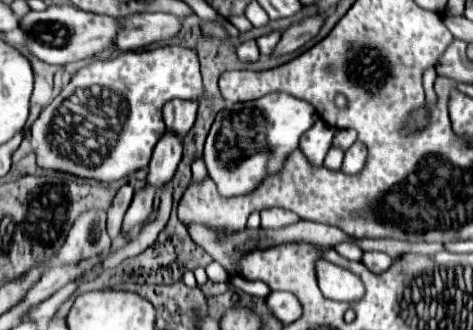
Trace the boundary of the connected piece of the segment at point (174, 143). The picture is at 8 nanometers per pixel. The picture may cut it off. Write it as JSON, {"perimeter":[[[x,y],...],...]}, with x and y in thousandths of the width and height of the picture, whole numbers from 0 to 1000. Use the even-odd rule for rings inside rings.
{"perimeter":[[[351,394],[351,406],[334,424],[321,485],[317,485],[317,521],[313,521],[313,558],[326,558],[334,576],[342,576],[347,558],[355,558],[381,497],[385,479],[385,418],[376,418],[372,400]]]}

